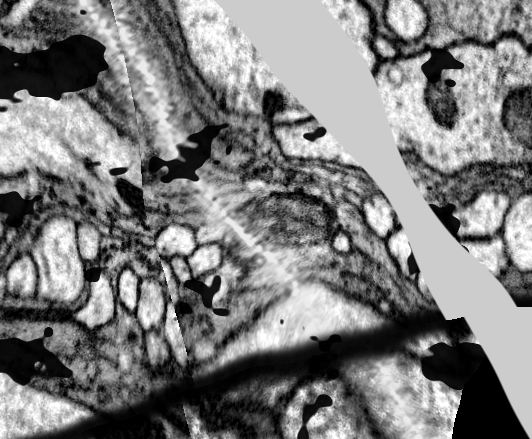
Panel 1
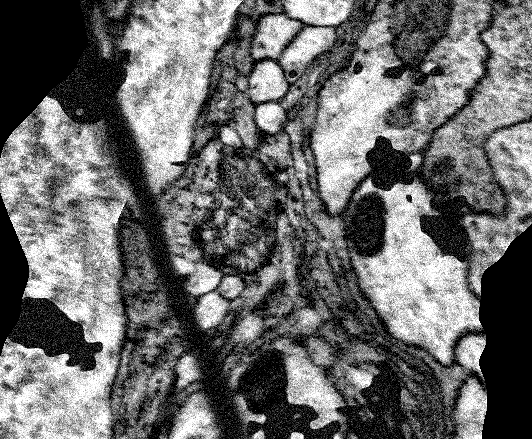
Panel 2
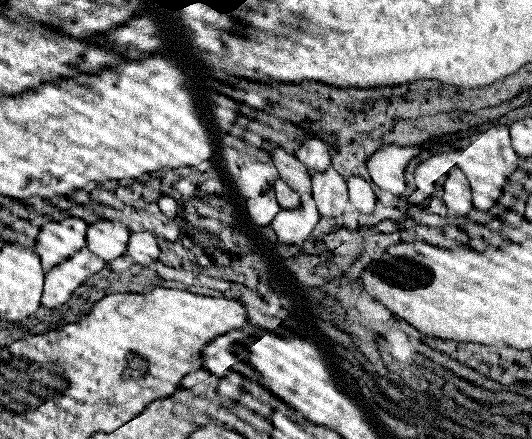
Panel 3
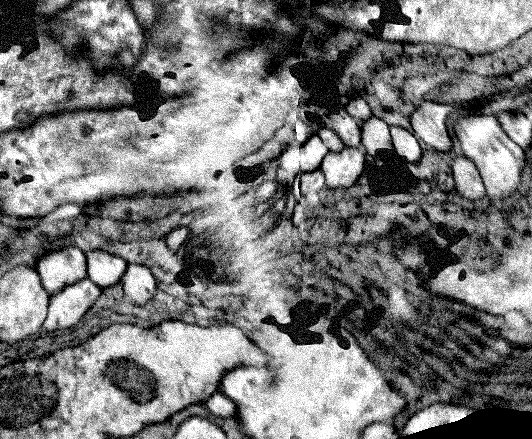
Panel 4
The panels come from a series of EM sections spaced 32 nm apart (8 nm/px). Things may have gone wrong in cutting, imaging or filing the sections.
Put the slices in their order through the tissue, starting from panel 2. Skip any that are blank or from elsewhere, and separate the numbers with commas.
2, 3, 1, 4

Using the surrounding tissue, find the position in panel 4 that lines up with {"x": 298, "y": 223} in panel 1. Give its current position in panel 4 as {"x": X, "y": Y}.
{"x": 215, "y": 247}

